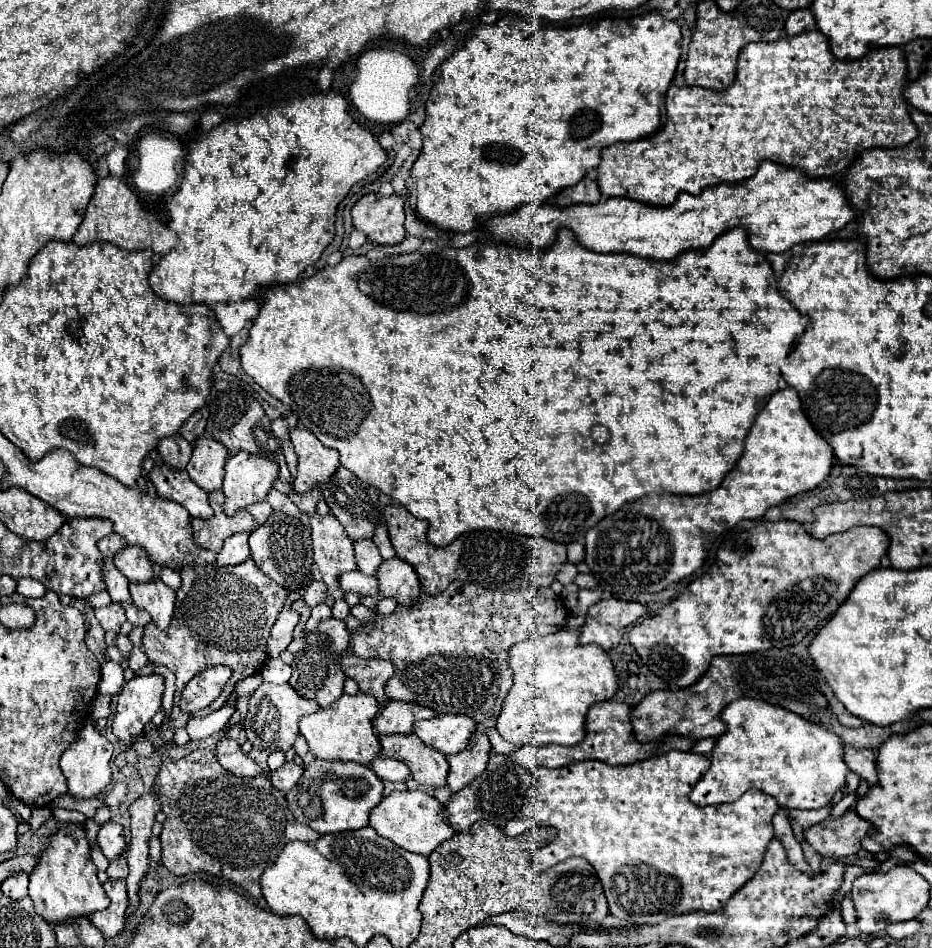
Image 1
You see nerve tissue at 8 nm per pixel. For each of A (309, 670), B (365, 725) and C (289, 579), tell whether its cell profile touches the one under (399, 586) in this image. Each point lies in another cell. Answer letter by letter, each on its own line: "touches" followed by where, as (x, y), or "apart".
A: apart
B: apart
C: apart

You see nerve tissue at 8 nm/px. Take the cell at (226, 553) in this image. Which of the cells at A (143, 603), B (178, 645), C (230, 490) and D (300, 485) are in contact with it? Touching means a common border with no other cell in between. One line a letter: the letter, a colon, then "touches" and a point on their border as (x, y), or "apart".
A: apart
B: touches (230, 565)
C: apart
D: apart

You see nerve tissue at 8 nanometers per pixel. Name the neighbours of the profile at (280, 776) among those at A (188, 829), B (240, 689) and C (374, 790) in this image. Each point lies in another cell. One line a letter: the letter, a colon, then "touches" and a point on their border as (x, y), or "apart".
A: touches (274, 787)
B: apart
C: touches (298, 781)

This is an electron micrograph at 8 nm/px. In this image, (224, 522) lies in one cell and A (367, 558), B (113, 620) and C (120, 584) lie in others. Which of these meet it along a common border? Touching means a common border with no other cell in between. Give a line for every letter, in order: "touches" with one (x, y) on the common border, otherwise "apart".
A: apart
B: apart
C: apart

